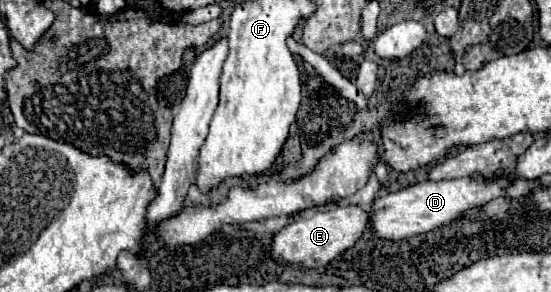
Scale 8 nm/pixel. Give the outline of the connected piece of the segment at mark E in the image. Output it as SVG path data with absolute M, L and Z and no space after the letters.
M335 205L335 207L315 209L313 213L307 213L291 221L287 227L275 233L273 257L277 261L297 263L303 267L323 267L335 257L339 257L345 249L353 247L363 237L367 227L369 227L369 213L363 211L359 205Z

